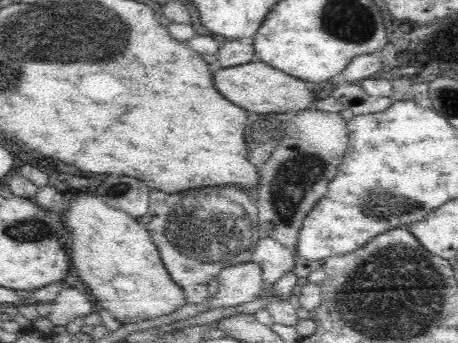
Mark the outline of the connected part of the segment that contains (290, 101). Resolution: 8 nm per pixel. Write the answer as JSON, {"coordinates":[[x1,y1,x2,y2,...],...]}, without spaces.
{"coordinates":[[258,60,214,70,212,78,214,78,214,87,221,95,224,95,224,98,244,110,258,114,295,113,299,110,310,109,320,97,316,86,280,70,272,70,272,66]]}

